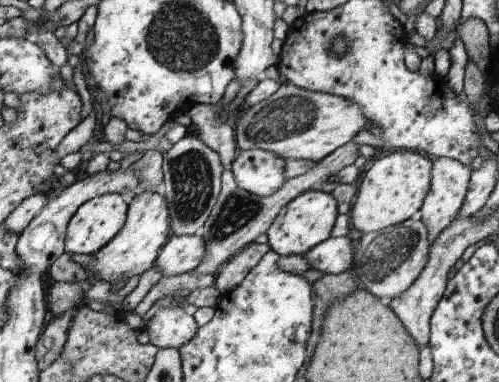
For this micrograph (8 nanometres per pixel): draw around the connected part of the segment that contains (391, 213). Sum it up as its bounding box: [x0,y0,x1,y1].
[349,150,433,233]

